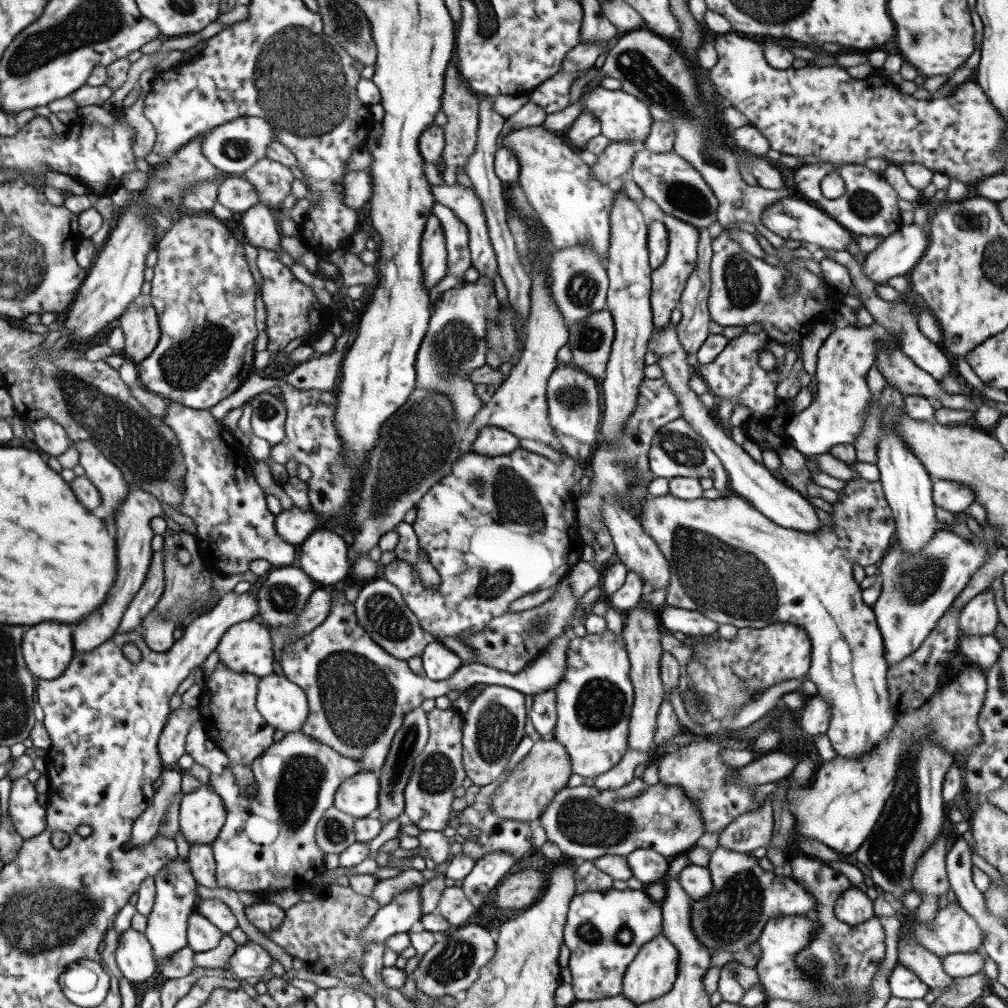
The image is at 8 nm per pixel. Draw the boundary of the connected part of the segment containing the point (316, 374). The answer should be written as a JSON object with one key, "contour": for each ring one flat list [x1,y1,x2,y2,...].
{"contour":[[344,325,341,335,334,339,332,352,299,364,293,372,285,376,285,383,297,390,331,390,340,371,340,357,346,351,349,342,349,329]]}

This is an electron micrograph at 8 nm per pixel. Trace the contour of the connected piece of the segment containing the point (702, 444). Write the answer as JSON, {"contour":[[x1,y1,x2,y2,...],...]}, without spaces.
{"contour":[[681,417,667,422,657,429,650,442,647,453,648,468,653,477,675,478,711,478,712,486,719,492,719,497,727,496,728,476,717,455,707,443]]}

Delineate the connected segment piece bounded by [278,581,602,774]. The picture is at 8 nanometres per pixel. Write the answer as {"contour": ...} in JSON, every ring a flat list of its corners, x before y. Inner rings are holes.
{"contour":[[599,581,599,584,595,584,578,599,575,611,573,611,563,633,552,642,549,642,541,655,537,655,535,659,527,662,527,665,518,673,509,674,475,662,466,665,461,664,449,678,438,681,423,677,423,675,417,676,409,669,406,661,397,660,389,653,381,650,375,642,371,641,371,638,367,637,363,628,357,625,353,605,347,603,340,586,330,588,332,606,329,609,327,619,308,634,299,637,295,643,289,644,287,648,282,648,278,653,283,676,305,692,308,703,307,718,303,720,299,732,331,747,335,752,339,752,341,756,359,760,357,764,359,764,361,772,377,774,384,763,393,735,398,728,401,728,403,716,407,712,420,708,423,700,444,696,449,691,463,692,473,684,505,686,521,692,524,696,533,696,552,690,555,684,561,680,563,670,565,670,565,650,567,650,567,644,573,638,572,629,577,624,582,623,589,614,592,605,601,596,601,588]]}

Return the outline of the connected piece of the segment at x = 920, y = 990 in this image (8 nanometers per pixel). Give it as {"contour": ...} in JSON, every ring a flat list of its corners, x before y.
{"contour":[[899,964,895,965,889,973,888,987,893,997,907,1000,926,999,925,993,929,990,928,986,917,978,917,975]]}

